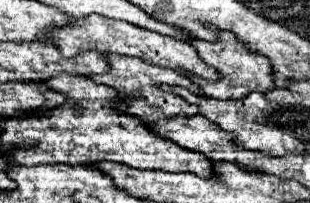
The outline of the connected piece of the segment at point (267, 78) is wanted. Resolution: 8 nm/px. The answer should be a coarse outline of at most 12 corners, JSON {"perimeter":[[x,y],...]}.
{"perimeter":[[231,32],[193,42],[221,82],[189,76],[209,98],[275,90],[273,66]]}

